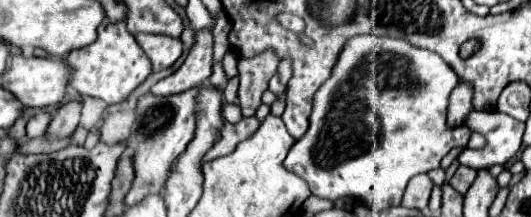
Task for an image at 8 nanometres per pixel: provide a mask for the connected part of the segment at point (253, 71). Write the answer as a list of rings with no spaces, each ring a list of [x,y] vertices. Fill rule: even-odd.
[[[262,51],[256,57],[240,59],[240,89],[238,89],[238,107],[244,117],[252,117],[260,107],[260,97],[268,89],[268,79],[276,73],[280,57],[276,51]]]

